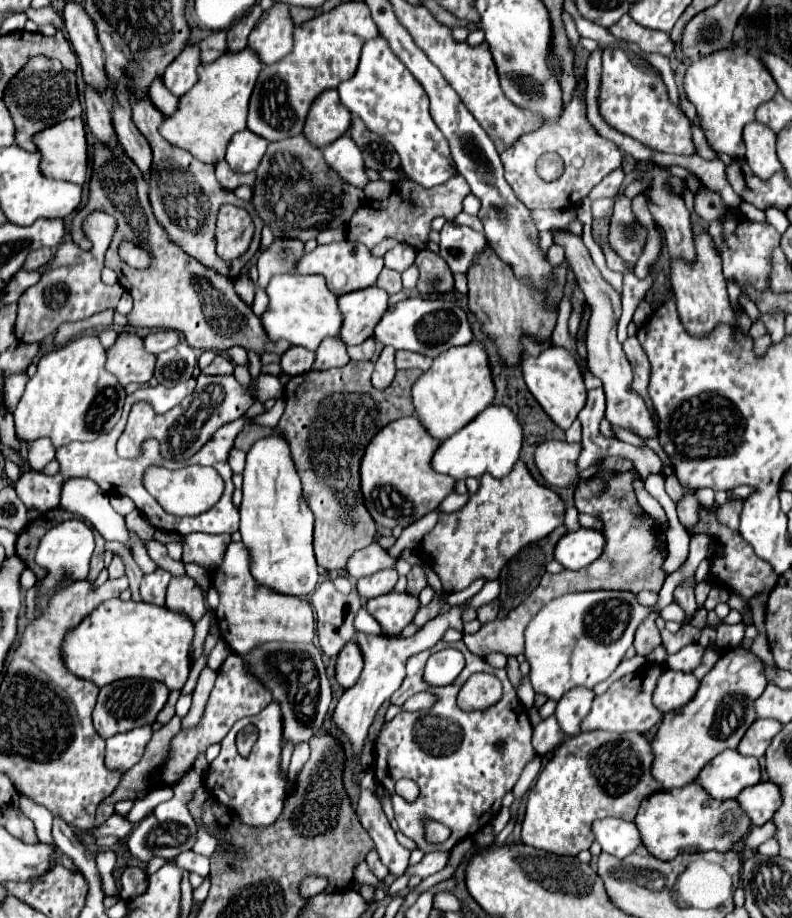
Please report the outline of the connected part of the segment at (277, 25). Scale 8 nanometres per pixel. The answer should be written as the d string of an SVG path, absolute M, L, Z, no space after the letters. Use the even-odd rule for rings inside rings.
M274 3L248 37L248 47L256 49L262 63L270 65L284 59L294 47L294 21L284 3Z

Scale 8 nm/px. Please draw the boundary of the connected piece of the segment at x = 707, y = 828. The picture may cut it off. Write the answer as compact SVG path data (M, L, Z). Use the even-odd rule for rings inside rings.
M698 783L650 795L650 799L642 801L634 823L642 835L642 845L662 861L670 861L680 853L726 853L734 849L750 833L752 827L750 819L746 819L746 811L738 807L736 799L710 799L710 795L706 795Z

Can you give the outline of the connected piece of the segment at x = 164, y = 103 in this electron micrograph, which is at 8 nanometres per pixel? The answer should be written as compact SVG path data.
M162 77L154 79L154 83L150 85L150 99L166 117L170 117L178 109L178 97L170 89L166 89Z

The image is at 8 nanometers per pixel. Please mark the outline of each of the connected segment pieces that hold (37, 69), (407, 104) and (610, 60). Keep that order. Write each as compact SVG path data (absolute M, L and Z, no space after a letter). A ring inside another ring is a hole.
M42 55L32 57L28 65L10 81L4 91L4 103L10 109L16 125L16 143L26 151L36 151L34 135L44 127L52 127L54 123L82 115L76 75L66 71L56 59L46 59Z
M376 37L362 47L356 75L340 83L338 93L352 115L360 117L370 131L392 143L410 181L422 187L434 187L456 175L456 167L450 163L450 145L430 117L428 95L406 65L390 51L384 37Z
M606 49L602 59L602 83L598 97L602 117L618 131L632 135L640 143L650 149L676 153L676 155L692 155L694 145L690 137L690 121L688 117L676 109L666 93L666 85L654 73L640 73L622 51Z

